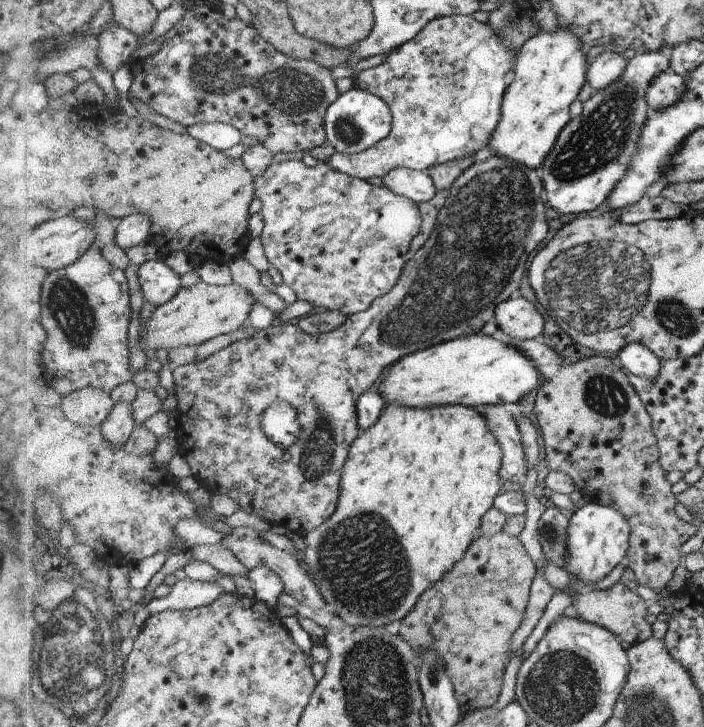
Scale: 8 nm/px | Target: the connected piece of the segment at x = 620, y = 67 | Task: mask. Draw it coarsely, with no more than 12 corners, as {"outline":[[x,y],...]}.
{"outline":[[606,49],[586,72],[595,91],[624,72],[628,60]]}

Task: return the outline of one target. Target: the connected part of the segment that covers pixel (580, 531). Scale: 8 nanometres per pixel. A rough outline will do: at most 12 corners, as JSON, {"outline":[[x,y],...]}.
{"outline":[[613,505],[569,516],[566,568],[598,584],[628,550],[628,524]]}

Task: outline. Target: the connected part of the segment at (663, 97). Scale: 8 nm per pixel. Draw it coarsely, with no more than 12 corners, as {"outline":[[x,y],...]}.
{"outline":[[668,68],[647,88],[649,107],[663,111],[679,103],[685,78]]}

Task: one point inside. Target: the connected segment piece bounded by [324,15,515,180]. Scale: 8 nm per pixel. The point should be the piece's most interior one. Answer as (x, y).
(445, 86)

